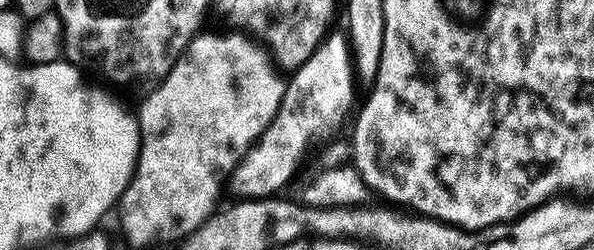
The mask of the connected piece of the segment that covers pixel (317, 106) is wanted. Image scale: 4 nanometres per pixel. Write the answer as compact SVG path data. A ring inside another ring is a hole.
M329 31L314 54L310 54L308 61L301 68L295 69L291 76L284 89L278 114L240 160L240 165L232 171L230 188L237 192L237 197L272 198L279 193L276 192L279 188L286 187L290 182L292 184L305 163L304 155L308 147L323 136L335 137L348 111L350 116L357 103L358 80L354 75L354 57L350 40L343 31Z

